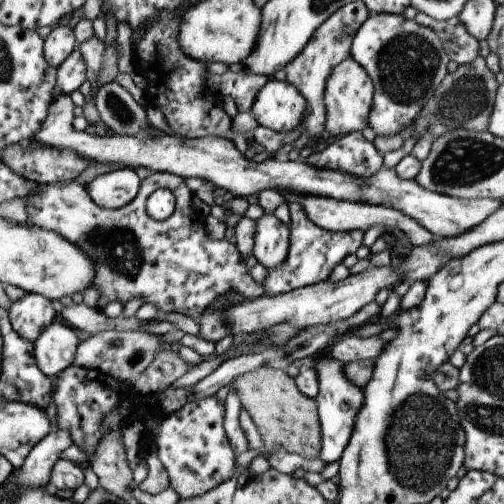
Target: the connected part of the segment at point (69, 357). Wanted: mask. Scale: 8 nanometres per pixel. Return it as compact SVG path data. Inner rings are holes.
M56 317L32 343L35 365L51 378L71 365L79 343L72 328Z

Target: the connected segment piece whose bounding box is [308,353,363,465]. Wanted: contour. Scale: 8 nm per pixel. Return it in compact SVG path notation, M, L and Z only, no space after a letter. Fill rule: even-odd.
M320 353L308 362L317 374L318 383L318 394L314 399L320 434L320 448L317 459L321 460L323 464L329 465L339 460L348 444L351 437L351 428L353 428L353 420L355 420L355 416L357 416L357 412L363 404L363 392L343 376L343 370L341 370L343 365L337 360Z

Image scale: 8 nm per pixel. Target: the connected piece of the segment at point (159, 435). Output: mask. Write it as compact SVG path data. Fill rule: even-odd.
M215 396L186 402L177 411L157 418L151 424L151 438L155 442L155 454L169 478L169 488L178 498L193 498L230 480L235 463L228 440L223 432L224 401Z

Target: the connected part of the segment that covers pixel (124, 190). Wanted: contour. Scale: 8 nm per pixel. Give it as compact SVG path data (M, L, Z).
M121 169L96 176L84 189L96 206L117 209L135 198L139 182L134 170Z

